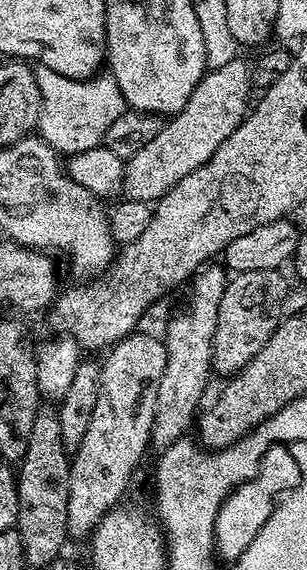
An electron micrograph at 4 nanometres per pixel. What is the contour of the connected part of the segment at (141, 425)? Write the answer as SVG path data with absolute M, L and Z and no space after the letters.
M133 332L126 335L122 340L118 340L103 355L104 362L99 363L100 367L100 383L98 384L98 400L94 403L94 416L90 420L90 425L86 431L86 436L82 436L82 444L78 444L78 448L71 455L68 471L70 472L70 480L68 481L68 533L73 539L87 539L95 529L97 523L101 521L109 513L116 509L120 498L128 490L128 485L132 482L132 473L136 470L136 465L140 462L140 457L147 451L150 446L152 436L152 425L154 424L154 416L156 415L156 405L158 404L158 384L162 380L162 372L166 370L166 348L163 341L159 337L156 338L152 334L140 334L141 332Z

